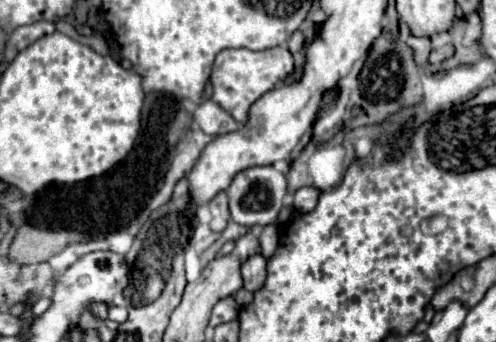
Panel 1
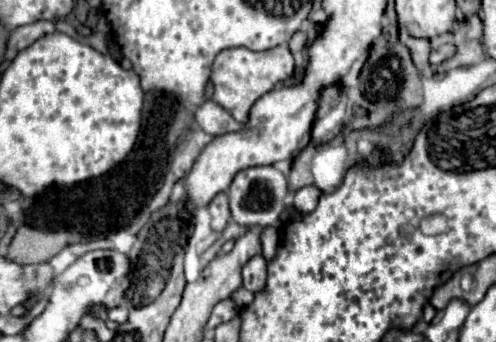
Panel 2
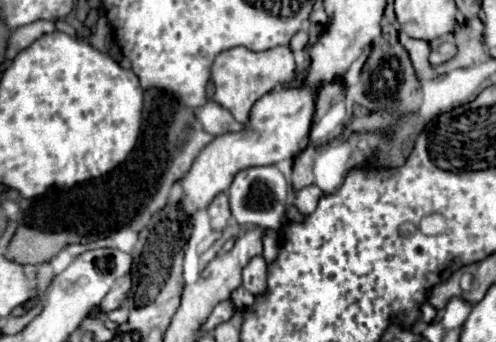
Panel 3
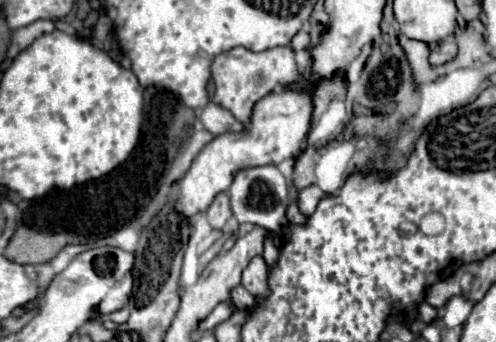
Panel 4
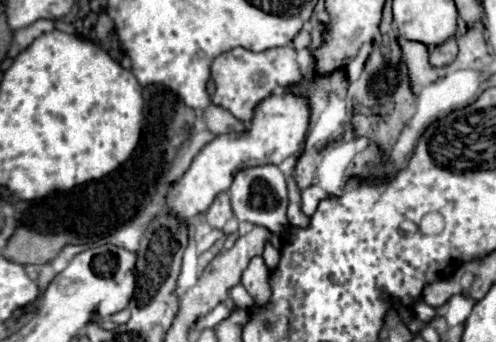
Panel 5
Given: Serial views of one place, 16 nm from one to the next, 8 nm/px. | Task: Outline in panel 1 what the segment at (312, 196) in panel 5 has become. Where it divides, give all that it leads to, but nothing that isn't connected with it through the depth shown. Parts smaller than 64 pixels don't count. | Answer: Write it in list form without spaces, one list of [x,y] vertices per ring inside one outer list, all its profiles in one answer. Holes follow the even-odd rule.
[[[306,186],[306,188],[300,188],[294,198],[292,198],[292,204],[296,210],[300,212],[312,212],[312,208],[316,208],[318,204],[318,198],[320,198],[320,190],[314,188],[314,186]]]

